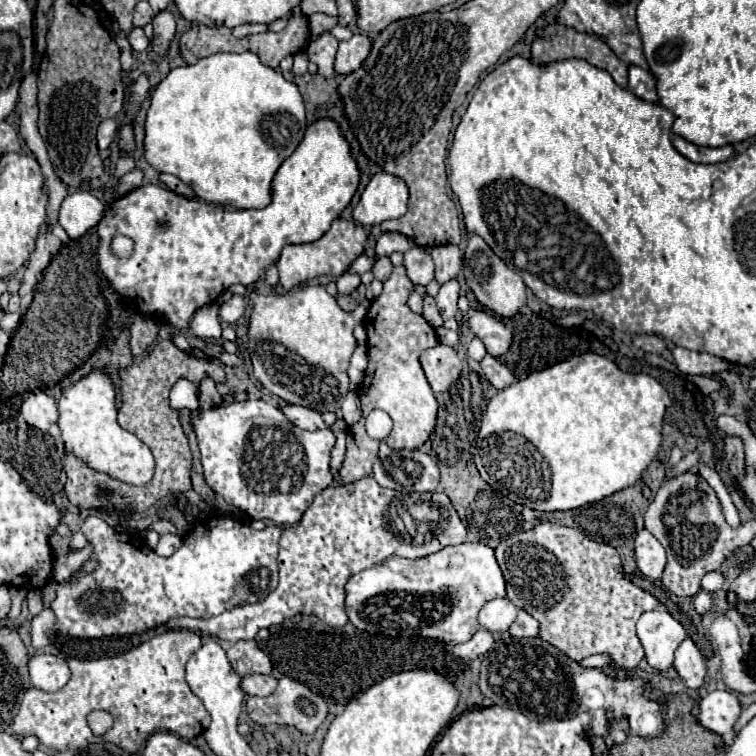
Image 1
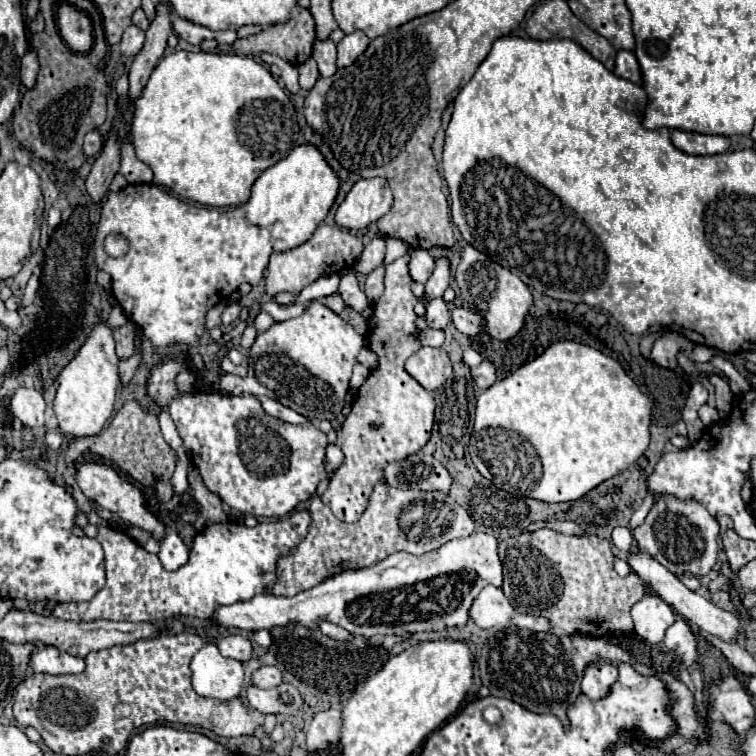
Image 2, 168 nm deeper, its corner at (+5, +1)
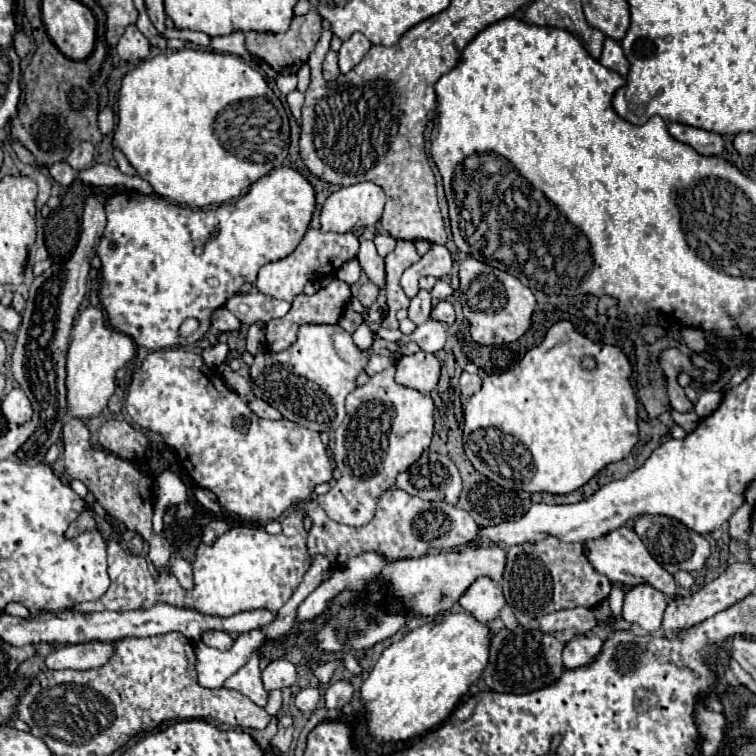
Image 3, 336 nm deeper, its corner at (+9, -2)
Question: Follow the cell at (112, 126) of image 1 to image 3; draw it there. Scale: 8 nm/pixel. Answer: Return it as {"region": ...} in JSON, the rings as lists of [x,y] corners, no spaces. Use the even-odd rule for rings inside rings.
{"region":[[[80,143],[80,145],[74,147],[72,153],[66,157],[66,163],[68,163],[72,169],[80,171],[80,169],[84,169],[88,163],[92,163],[92,155],[94,155],[94,145],[92,145],[92,143]]]}

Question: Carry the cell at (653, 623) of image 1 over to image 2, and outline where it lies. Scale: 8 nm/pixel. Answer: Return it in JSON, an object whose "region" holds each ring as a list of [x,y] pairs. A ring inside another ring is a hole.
{"region":[[[644,596],[632,606],[634,632],[648,644],[660,644],[664,640],[666,628],[674,624],[674,610],[658,596]]]}

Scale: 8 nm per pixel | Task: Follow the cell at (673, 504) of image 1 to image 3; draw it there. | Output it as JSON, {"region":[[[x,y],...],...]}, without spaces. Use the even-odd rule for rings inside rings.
{"region":[[[640,515],[634,523],[634,531],[642,537],[650,555],[672,575],[676,571],[698,571],[698,569],[702,569],[708,555],[710,555],[710,545],[702,535],[698,535],[696,531],[684,527],[682,523],[678,523],[676,519],[670,519],[670,517]]]}

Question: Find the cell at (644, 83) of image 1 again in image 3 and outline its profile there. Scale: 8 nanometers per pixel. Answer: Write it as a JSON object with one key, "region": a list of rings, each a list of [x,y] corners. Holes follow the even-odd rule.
{"region":[[[606,37],[606,41],[604,41],[602,55],[600,55],[600,63],[602,63],[604,67],[620,73],[622,77],[628,75],[628,67],[630,67],[630,65],[628,65],[628,61],[626,61],[626,57],[624,57],[624,53],[622,53],[622,47],[620,47],[618,41],[614,41],[614,39],[610,39],[610,37]]]}

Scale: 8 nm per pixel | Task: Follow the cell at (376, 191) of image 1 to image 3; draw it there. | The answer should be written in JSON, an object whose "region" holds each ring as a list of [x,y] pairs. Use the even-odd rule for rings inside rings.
{"region":[[[370,181],[334,191],[320,211],[320,229],[332,233],[358,231],[376,225],[386,205],[384,191]]]}

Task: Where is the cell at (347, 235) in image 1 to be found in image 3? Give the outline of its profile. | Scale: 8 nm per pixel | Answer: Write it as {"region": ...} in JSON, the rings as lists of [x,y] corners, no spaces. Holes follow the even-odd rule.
{"region":[[[308,229],[300,245],[288,257],[260,267],[258,279],[254,285],[258,287],[260,293],[290,303],[298,293],[302,293],[308,281],[336,273],[348,259],[356,255],[358,255],[358,239],[352,233],[336,235],[336,233],[324,233],[320,229]]]}

